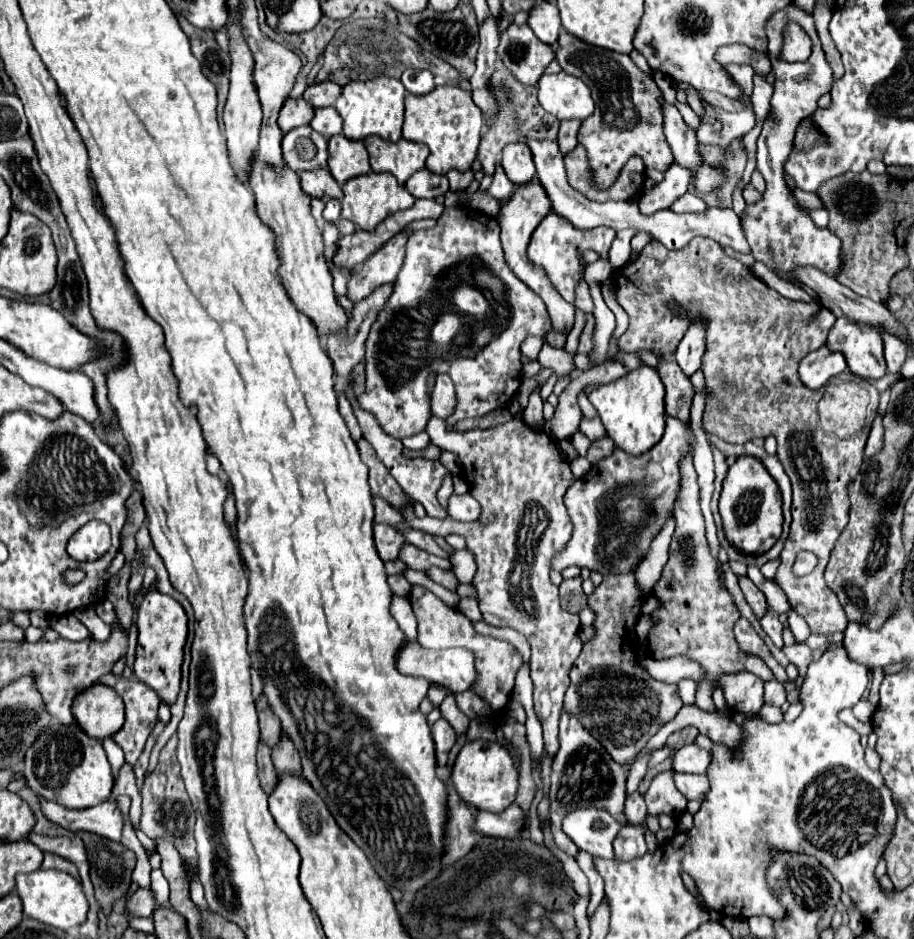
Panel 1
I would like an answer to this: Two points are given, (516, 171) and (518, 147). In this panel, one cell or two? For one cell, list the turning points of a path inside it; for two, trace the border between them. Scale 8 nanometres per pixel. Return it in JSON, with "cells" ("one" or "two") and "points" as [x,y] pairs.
{"cells":"one","points":[[515,170],[511,154]]}

